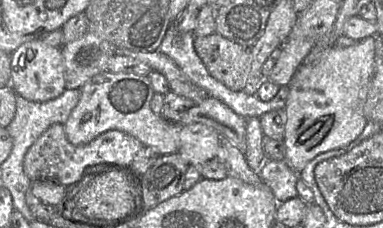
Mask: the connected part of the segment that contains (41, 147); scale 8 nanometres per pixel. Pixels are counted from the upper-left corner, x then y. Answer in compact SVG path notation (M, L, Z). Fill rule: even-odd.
M53 124L28 149L23 159L23 170L32 181L53 180L65 187L73 186L89 168L115 166L129 168L135 155L144 146L135 137L119 130L109 130L83 145L73 145L67 139L64 125Z

